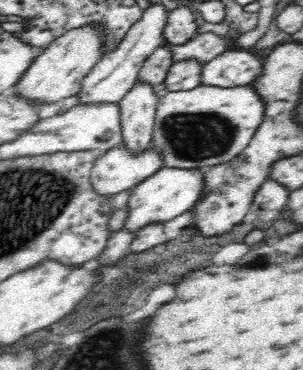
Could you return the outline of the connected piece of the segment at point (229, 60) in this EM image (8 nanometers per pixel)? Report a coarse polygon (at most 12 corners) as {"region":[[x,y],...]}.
{"region":[[231,48],[206,63],[202,82],[254,84],[266,57]]}

